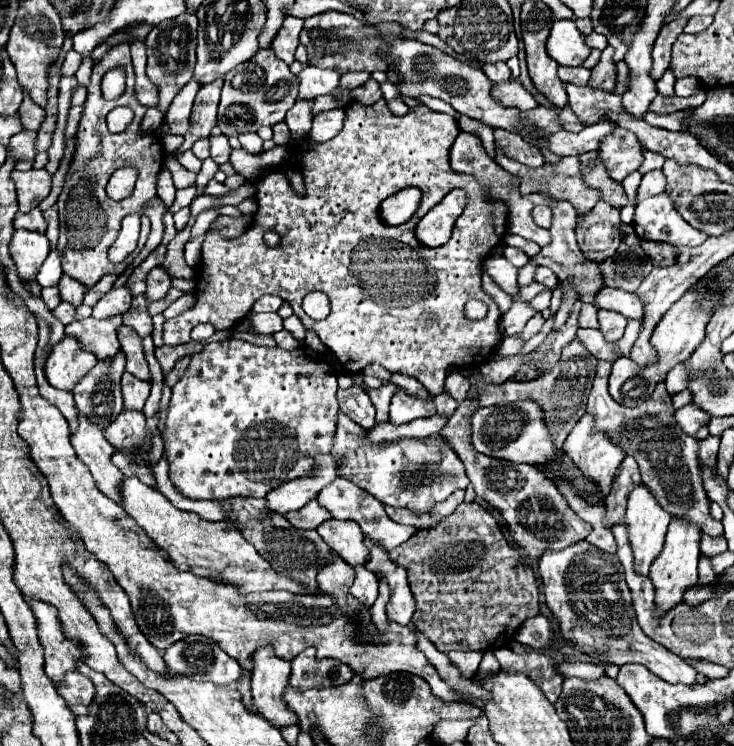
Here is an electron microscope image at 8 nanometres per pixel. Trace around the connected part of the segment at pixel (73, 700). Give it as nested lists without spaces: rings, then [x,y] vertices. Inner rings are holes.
[[[69,672],[57,690],[75,716],[89,714],[89,704],[95,696],[95,686],[87,676],[79,672]]]

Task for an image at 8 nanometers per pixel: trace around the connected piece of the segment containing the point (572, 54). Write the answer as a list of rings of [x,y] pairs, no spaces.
[[[555,20],[545,46],[559,66],[581,66],[591,52],[573,20]]]

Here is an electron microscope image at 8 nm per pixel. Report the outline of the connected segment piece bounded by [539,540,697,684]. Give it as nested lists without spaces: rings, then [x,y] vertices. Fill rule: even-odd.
[[[583,540],[563,552],[545,552],[539,560],[539,578],[543,584],[545,604],[559,622],[561,638],[569,646],[601,654],[613,664],[639,662],[655,676],[671,684],[695,684],[697,670],[693,666],[643,634],[637,624],[629,586],[625,582],[625,570],[617,556],[599,552],[599,548]]]

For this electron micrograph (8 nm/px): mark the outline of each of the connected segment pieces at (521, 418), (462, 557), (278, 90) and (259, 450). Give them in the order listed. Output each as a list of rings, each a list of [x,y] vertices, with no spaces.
[[[523,400],[505,406],[479,408],[473,416],[473,438],[471,444],[475,452],[501,458],[509,462],[527,462],[541,464],[551,456],[559,456],[561,452],[551,444],[551,436],[547,436],[547,426],[543,424],[543,412],[533,400]]]
[[[477,502],[459,504],[451,516],[439,520],[433,528],[417,530],[389,556],[407,570],[407,582],[417,600],[415,622],[425,622],[425,636],[439,652],[505,648],[515,640],[519,626],[539,614],[539,586],[533,570],[521,564],[519,550],[505,540],[501,526]]]
[[[269,48],[259,50],[251,60],[239,64],[227,74],[219,102],[219,130],[257,132],[261,126],[275,126],[291,108],[291,102],[297,96],[297,88],[299,80],[289,72],[289,66],[283,64],[283,60],[279,60]]]
[[[225,340],[225,342],[211,342],[199,356],[191,358],[189,368],[185,370],[185,376],[173,386],[171,390],[171,404],[167,414],[167,428],[165,428],[165,450],[169,460],[169,478],[175,484],[175,488],[191,500],[223,500],[231,496],[255,496],[265,498],[267,492],[277,488],[279,484],[285,484],[289,480],[309,476],[315,466],[317,454],[329,454],[333,448],[333,438],[337,430],[337,376],[331,372],[331,366],[311,348],[299,346],[297,350],[283,350],[283,348],[259,348],[243,340]]]

